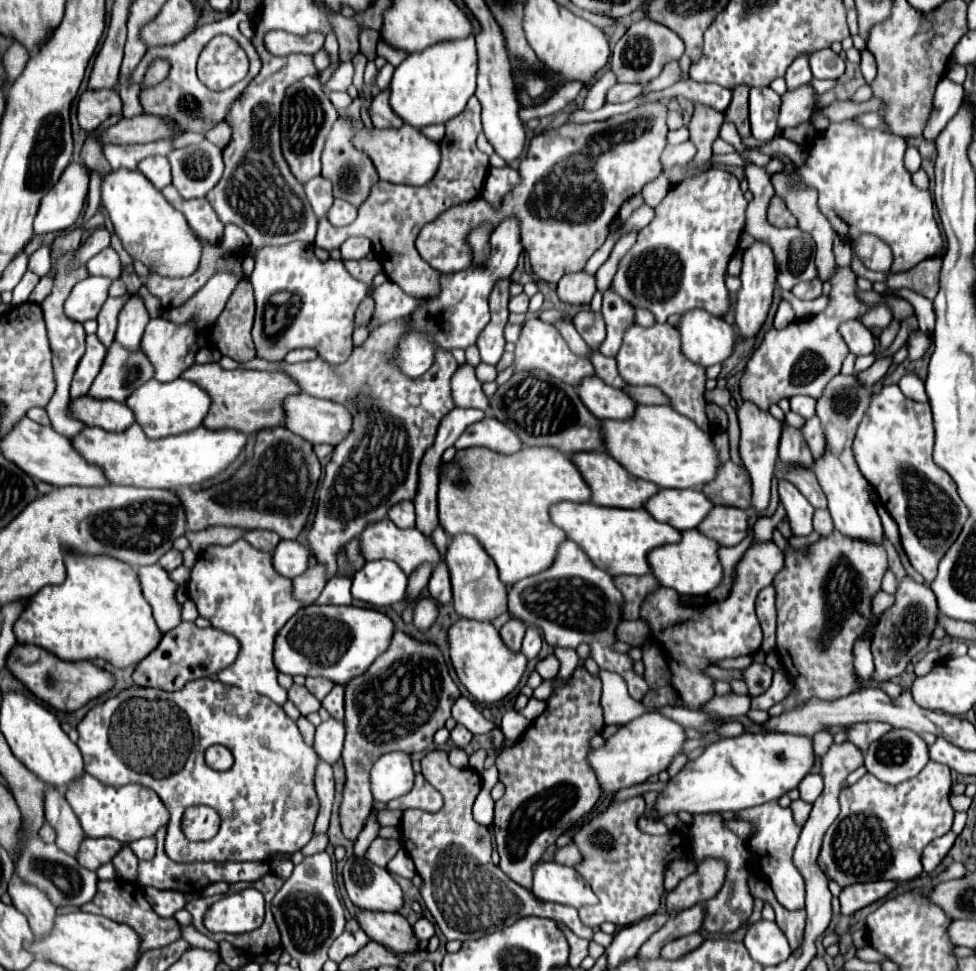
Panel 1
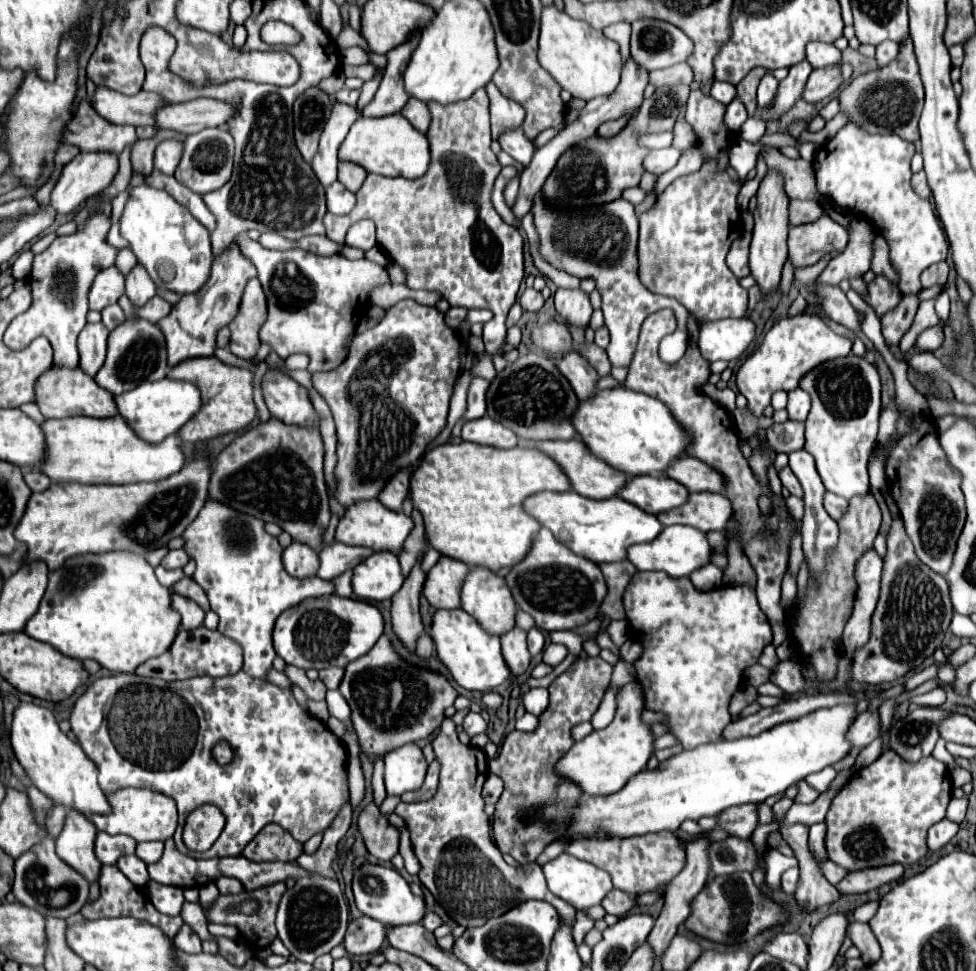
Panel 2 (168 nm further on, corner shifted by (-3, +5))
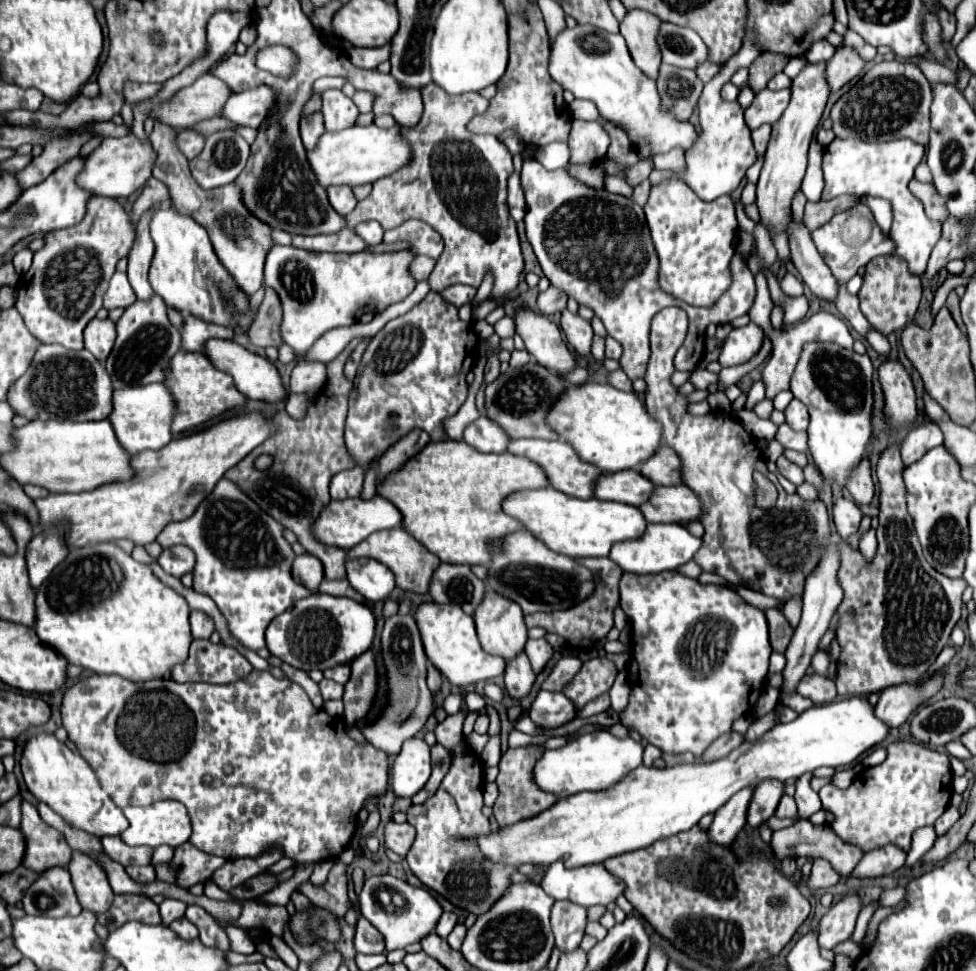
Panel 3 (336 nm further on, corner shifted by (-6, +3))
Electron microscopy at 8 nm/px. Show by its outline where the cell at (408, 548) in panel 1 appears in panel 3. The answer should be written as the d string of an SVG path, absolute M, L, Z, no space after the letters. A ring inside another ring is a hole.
M378 494L370 500L362 500L362 498L330 500L328 506L324 506L324 510L320 512L320 518L316 518L316 522L312 524L312 536L318 542L324 542L328 546L340 546L342 550L350 550L352 546L360 544L370 534L374 534L378 530L396 528L396 526L400 526L400 522L402 522L400 510Z

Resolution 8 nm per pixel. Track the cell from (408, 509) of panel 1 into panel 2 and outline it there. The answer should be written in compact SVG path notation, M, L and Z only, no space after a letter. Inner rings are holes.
M409 468L401 470L399 474L395 474L395 476L387 482L385 490L383 490L381 496L379 496L379 502L381 502L383 506L387 506L389 510L401 512L401 510L403 510L403 502L405 502L405 498L407 498L407 490L409 490Z

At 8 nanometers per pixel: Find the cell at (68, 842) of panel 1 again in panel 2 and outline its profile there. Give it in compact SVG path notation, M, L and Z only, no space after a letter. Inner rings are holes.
M67 810L63 832L57 836L57 856L65 860L69 866L79 870L87 880L95 880L99 876L101 864L95 858L93 842L97 828L87 820L85 814Z

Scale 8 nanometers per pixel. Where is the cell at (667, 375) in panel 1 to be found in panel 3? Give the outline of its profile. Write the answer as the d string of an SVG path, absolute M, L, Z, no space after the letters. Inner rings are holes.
M664 308L652 320L646 410L662 424L664 442L676 450L684 466L682 484L690 486L700 502L704 502L704 510L708 510L702 522L706 530L702 536L702 548L696 552L694 562L704 572L722 576L728 584L752 588L780 602L802 596L804 582L812 572L812 566L820 560L820 550L824 550L828 530L832 528L826 504L820 500L804 500L798 494L788 496L776 476L766 468L760 446L754 446L754 438L732 416L718 416L714 412L706 416L690 416L686 412L686 396L678 396L676 386L670 382L670 374L674 372L672 360L686 338L686 328L688 318L680 308ZM754 470L766 474L778 488L778 502L770 510L762 510L754 502Z

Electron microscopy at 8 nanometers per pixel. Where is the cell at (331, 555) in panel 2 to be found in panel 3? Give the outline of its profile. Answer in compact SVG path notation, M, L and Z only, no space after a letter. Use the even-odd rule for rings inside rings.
M402 526L392 528L392 530L382 530L360 542L356 548L348 550L348 558L376 558L378 562L386 564L394 576L396 576L396 586L402 588L404 592L414 592L414 594L426 594L428 586L432 582L432 574L436 570L436 556L426 550L418 540L414 540Z

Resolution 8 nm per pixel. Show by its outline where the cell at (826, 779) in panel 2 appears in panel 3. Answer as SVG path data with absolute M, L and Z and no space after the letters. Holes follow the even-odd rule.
M844 768L844 770L838 770L836 774L834 774L834 784L838 786L838 788L848 788L850 784L852 784L852 780L854 780L854 770L852 768Z

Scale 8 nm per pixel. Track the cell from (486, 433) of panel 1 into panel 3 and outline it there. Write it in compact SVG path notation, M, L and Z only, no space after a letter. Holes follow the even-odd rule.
M480 416L470 426L466 426L464 442L478 452L500 454L500 452L506 452L506 446L510 440L500 430L500 426L496 426L494 422L488 422L486 416Z

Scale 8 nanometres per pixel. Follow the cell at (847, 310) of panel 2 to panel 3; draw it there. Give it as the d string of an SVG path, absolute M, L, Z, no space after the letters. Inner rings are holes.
M792 216L788 222L786 234L788 234L792 262L798 268L798 272L802 274L808 288L818 298L832 302L836 298L838 286L836 286L836 280L834 280L830 268L824 266L824 260L820 258L814 242L810 238L810 230L802 222L796 222Z

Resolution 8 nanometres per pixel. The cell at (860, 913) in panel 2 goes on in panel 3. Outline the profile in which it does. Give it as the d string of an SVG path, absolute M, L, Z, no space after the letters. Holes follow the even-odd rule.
M902 886L892 888L892 890L884 890L880 896L880 906L894 906L900 900L904 900L904 894L906 894L906 888L902 888Z

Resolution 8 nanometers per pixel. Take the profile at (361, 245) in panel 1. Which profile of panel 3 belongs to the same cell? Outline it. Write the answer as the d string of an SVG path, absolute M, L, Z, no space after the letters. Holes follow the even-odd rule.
M376 220L360 222L354 230L356 230L356 234L358 234L360 238L364 238L370 246L376 246L376 244L382 242L382 234L384 234L384 230L382 230L382 226L380 226Z

